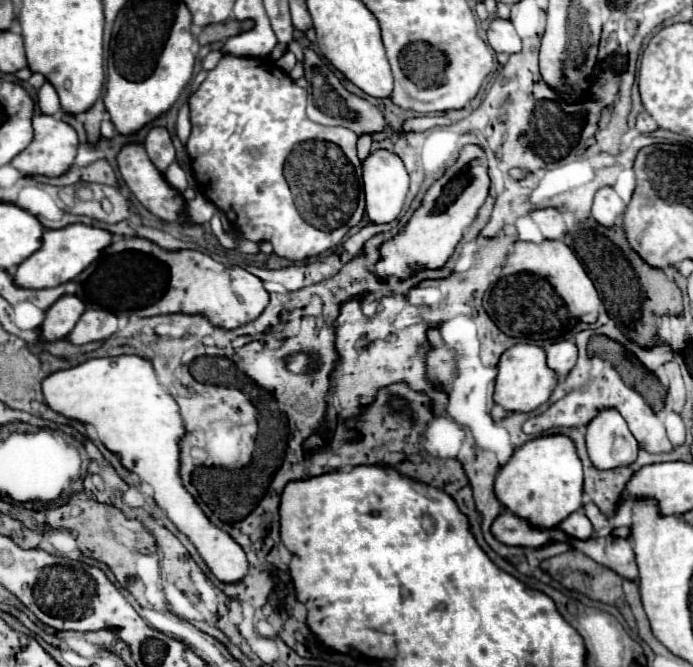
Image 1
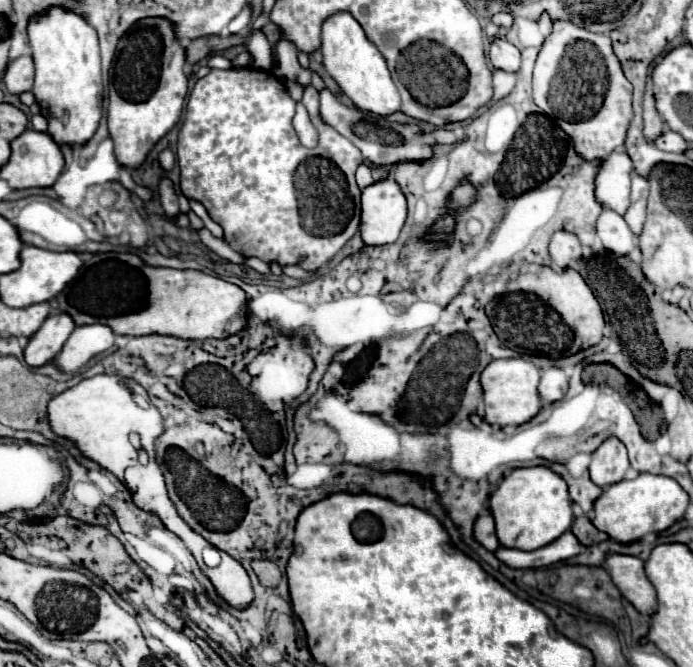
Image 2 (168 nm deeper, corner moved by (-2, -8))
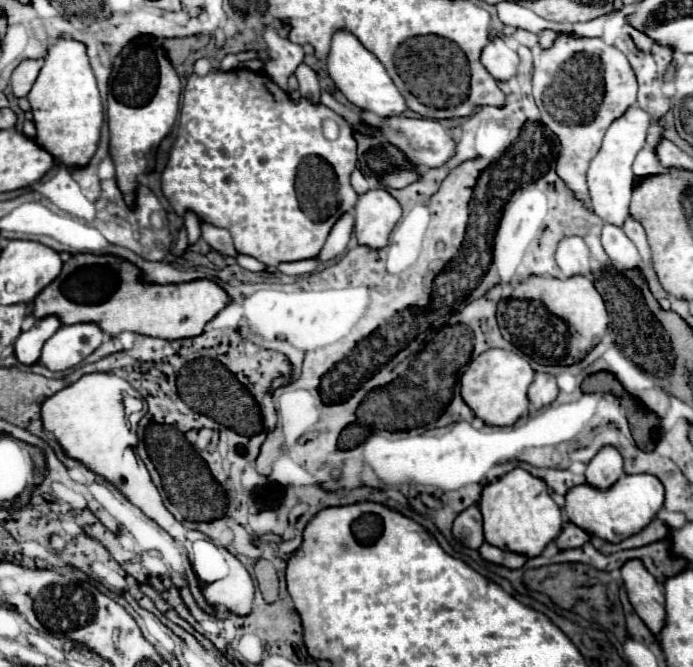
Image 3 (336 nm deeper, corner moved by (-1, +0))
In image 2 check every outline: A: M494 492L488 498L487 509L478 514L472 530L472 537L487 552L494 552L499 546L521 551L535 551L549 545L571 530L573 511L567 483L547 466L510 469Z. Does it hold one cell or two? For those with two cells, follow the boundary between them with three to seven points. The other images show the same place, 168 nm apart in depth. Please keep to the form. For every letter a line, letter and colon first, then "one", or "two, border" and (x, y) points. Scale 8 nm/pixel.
A: two, border (489, 509), (494, 522), (496, 539), (500, 545)

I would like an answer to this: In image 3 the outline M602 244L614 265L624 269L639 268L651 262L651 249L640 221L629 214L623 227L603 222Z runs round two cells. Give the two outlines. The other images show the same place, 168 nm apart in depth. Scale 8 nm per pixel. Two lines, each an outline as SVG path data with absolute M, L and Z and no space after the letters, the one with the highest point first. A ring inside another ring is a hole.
M629 214L626 220L624 220L623 228L626 232L626 236L636 245L636 248L638 248L642 263L649 264L651 262L651 249L642 223L635 220L635 218Z
M603 222L602 244L606 255L614 265L624 269L639 268L643 265L636 245L626 236L623 227Z

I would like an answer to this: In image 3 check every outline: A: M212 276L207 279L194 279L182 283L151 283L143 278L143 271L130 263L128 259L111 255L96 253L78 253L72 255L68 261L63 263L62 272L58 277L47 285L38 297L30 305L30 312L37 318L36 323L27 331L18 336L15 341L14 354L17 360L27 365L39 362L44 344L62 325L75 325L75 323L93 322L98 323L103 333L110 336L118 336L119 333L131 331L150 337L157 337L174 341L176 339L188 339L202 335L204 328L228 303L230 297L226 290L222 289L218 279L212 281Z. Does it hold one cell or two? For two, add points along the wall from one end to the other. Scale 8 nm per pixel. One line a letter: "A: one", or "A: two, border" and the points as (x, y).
A: two, border (37, 319), (53, 314), (63, 323)

